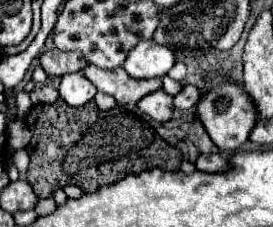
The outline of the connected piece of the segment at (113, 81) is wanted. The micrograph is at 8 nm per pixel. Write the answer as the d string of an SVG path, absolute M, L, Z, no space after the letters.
M93 64L83 68L83 74L95 84L99 92L105 92L117 100L117 104L137 104L149 92L161 88L161 78L133 80L123 68L101 70Z

